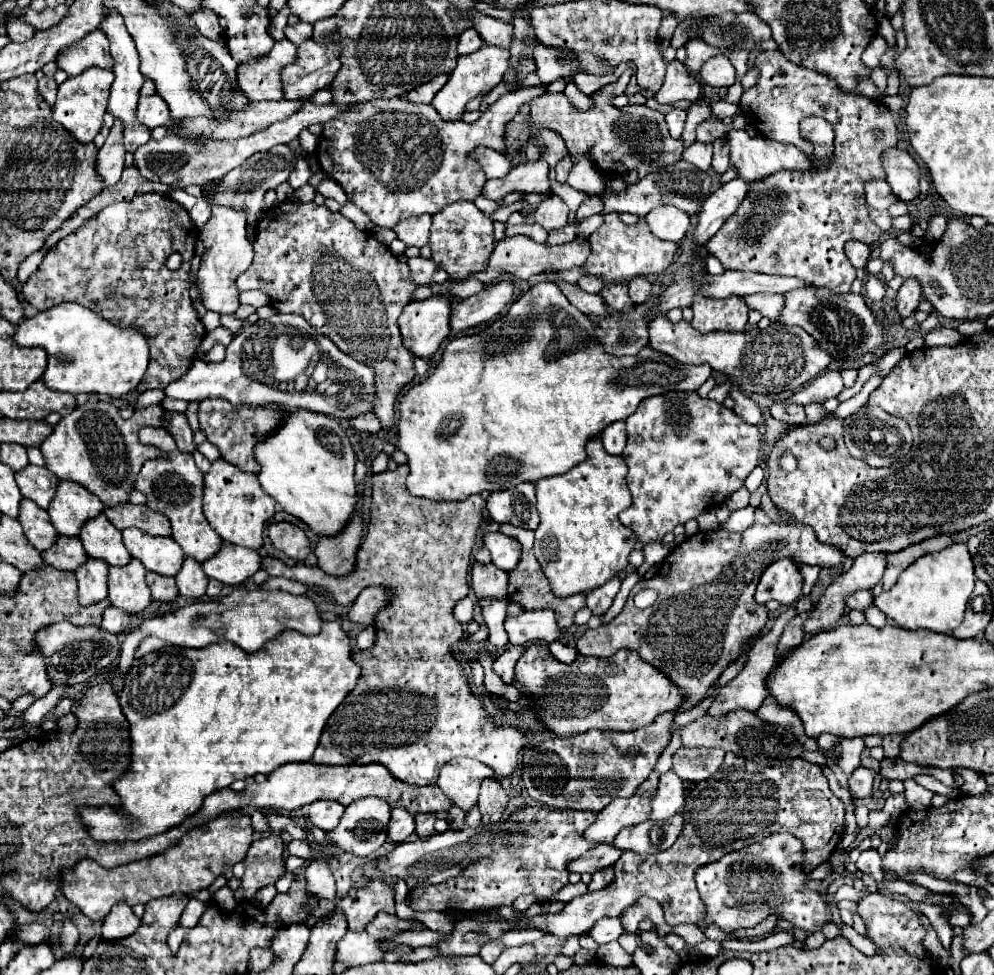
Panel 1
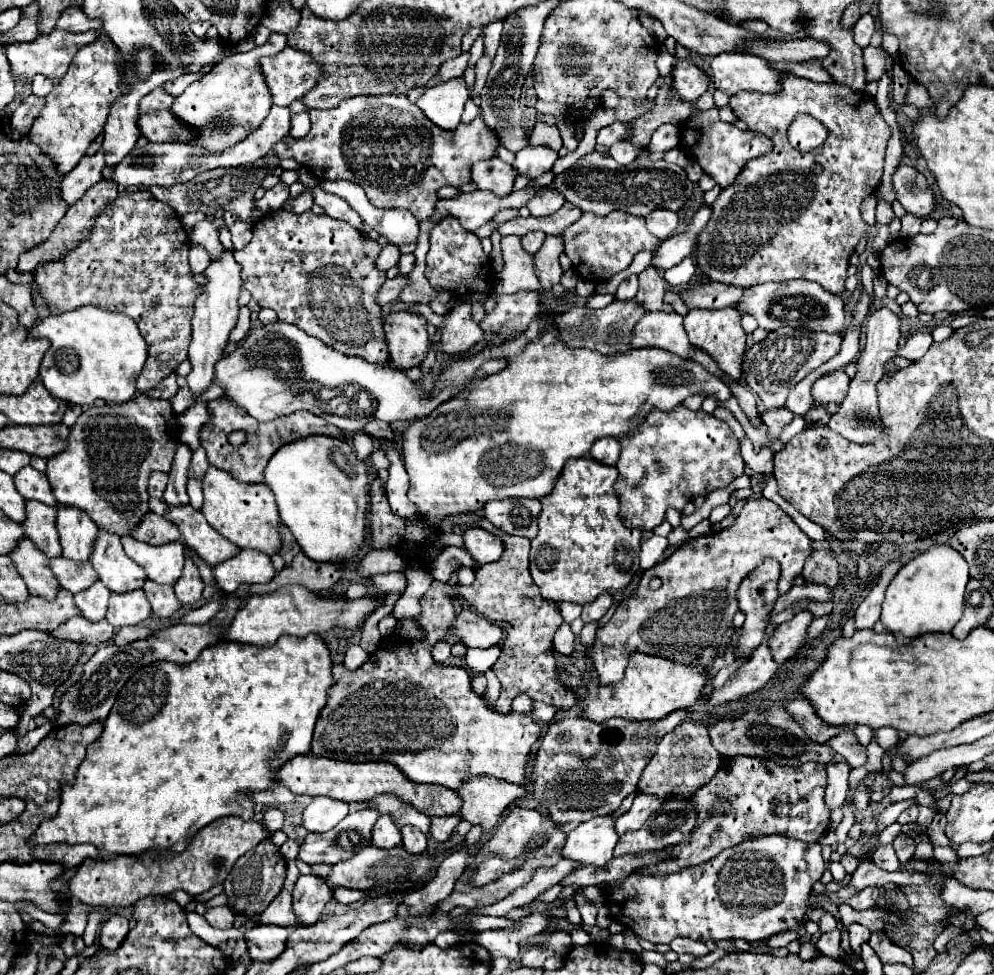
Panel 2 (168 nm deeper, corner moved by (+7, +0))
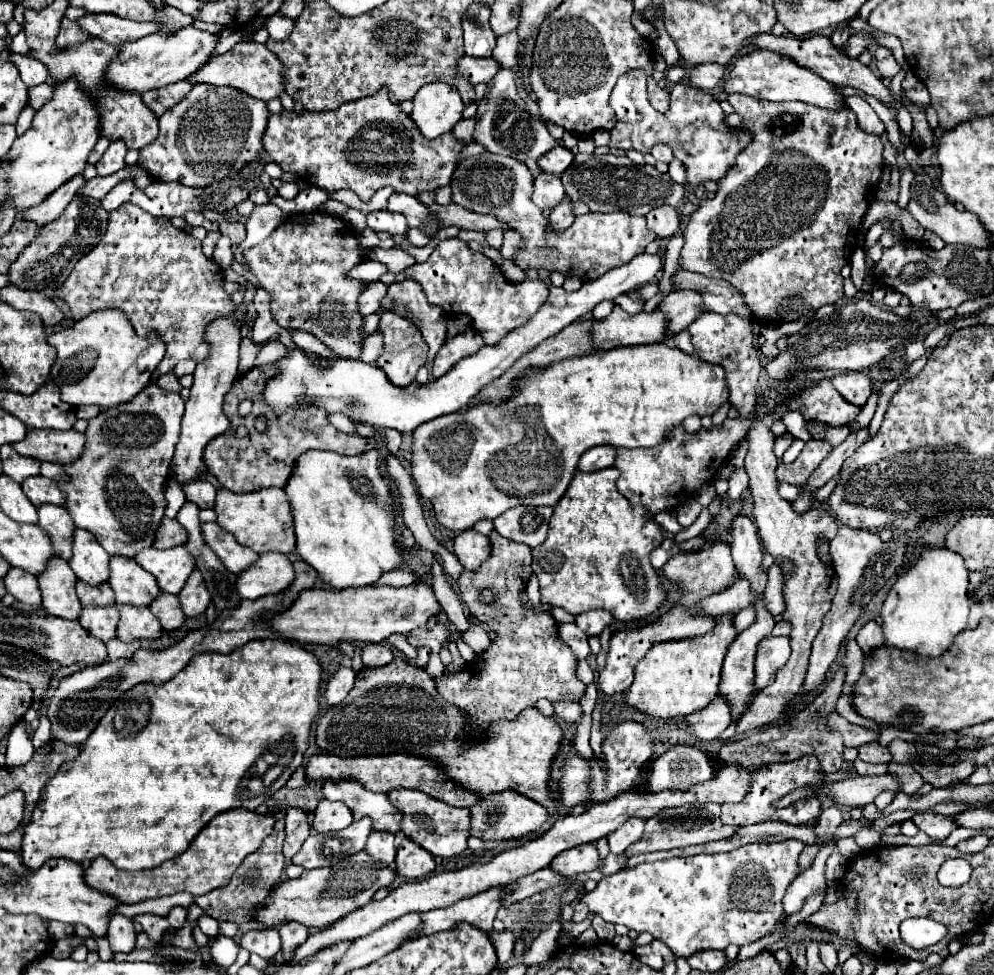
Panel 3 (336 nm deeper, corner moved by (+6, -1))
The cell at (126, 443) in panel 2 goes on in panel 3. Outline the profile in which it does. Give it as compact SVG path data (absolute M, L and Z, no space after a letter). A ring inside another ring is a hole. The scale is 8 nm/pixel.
M149 383L133 401L105 409L93 417L85 431L87 443L83 455L73 463L63 465L67 481L57 481L57 485L65 495L65 509L69 509L75 525L91 531L109 555L135 557L141 549L151 547L155 539L155 531L165 511L163 489L169 479L169 465L179 437L183 405L185 403L177 393L165 393L155 383Z

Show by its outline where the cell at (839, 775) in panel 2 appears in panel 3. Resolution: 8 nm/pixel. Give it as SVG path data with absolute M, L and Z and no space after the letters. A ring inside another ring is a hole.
M829 805L829 807L825 807L825 809L821 811L821 815L819 815L817 829L815 829L815 833L817 833L817 837L819 837L817 843L823 843L823 845L829 843L835 827L837 827L841 821L843 821L843 811L841 811L839 805Z

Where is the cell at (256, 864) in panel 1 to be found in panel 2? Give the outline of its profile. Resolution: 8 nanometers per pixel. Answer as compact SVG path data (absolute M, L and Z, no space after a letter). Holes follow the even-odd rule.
M264 840L250 852L246 852L234 864L228 878L224 880L224 894L228 896L228 906L234 912L248 918L260 916L266 910L266 906L280 894L284 878L286 878L286 860L282 858L278 846L274 846L270 840Z

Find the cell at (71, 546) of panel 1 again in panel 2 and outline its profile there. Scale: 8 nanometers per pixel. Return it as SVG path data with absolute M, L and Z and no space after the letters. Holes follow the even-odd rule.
M64 556L50 560L52 564L52 572L58 576L58 582L62 588L70 590L72 594L88 590L96 580L98 574L94 572L92 564L72 564L70 560L64 560Z

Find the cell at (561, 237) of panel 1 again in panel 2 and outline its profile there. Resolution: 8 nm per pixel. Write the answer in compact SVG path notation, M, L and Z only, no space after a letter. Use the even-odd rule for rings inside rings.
M528 232L526 236L522 236L522 246L526 248L528 254L536 254L540 250L540 244L544 242L544 236L542 232Z

